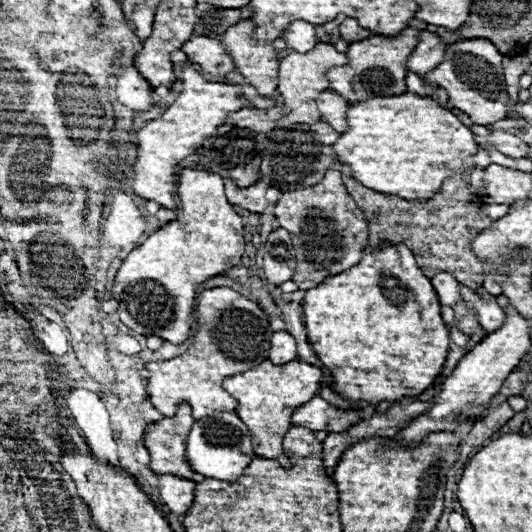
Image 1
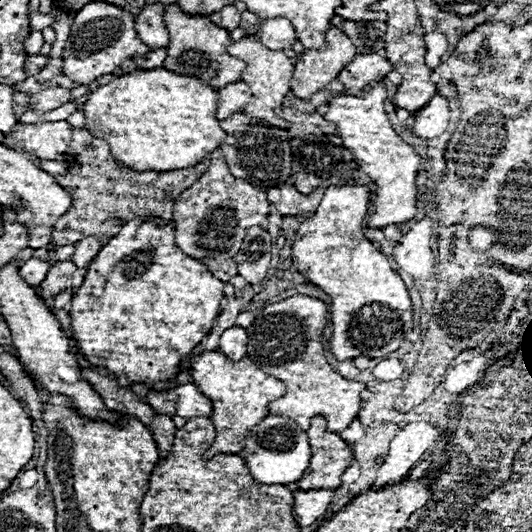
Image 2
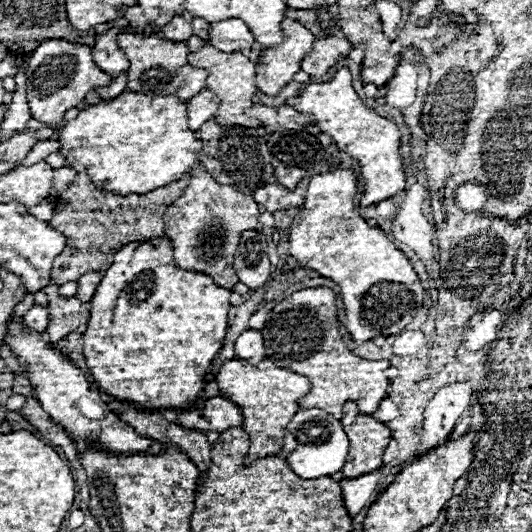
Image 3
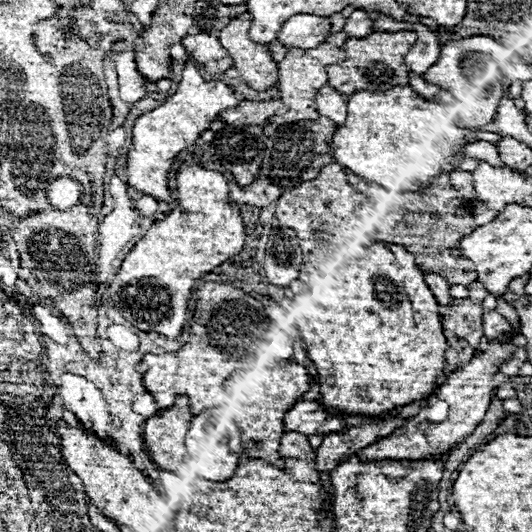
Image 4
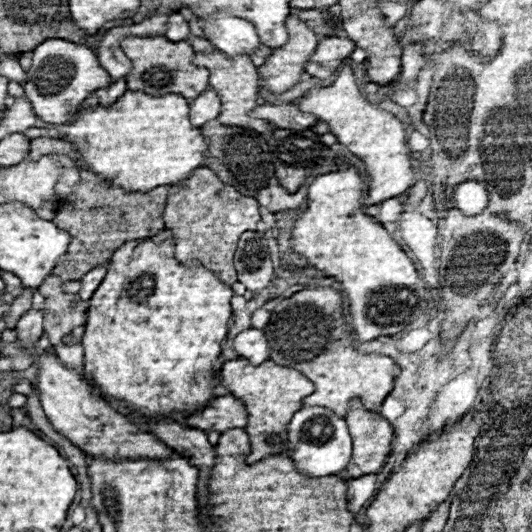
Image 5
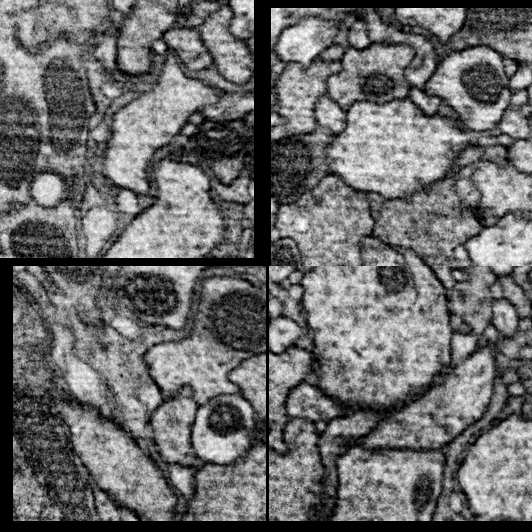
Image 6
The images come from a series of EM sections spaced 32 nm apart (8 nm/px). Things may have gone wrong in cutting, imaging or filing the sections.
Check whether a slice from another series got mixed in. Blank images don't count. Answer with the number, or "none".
none

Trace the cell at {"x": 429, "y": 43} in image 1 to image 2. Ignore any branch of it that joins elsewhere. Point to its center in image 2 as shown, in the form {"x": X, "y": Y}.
{"x": 149, "y": 25}

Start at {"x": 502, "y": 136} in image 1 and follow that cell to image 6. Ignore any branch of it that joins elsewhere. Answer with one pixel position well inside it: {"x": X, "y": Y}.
{"x": 530, "y": 160}

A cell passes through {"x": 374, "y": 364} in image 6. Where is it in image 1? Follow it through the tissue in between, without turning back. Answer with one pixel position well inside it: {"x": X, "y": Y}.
{"x": 377, "y": 328}

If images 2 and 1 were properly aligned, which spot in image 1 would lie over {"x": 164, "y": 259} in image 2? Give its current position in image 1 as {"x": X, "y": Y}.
{"x": 366, "y": 279}

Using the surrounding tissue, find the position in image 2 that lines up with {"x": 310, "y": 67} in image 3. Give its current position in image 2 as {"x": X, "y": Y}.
{"x": 348, "y": 80}

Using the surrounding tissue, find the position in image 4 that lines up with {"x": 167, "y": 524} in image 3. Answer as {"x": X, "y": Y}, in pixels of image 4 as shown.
{"x": 361, "y": 528}

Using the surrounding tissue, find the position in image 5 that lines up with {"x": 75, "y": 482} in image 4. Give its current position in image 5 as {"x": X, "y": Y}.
{"x": 459, "y": 486}

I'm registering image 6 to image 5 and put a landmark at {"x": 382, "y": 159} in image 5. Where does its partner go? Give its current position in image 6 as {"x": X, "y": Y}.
{"x": 136, "y": 150}

